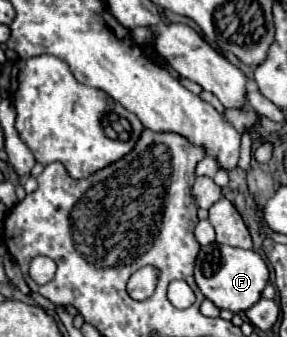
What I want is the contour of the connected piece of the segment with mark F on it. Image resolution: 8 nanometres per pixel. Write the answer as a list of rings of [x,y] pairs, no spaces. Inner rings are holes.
[[[218,242],[200,248],[200,254],[196,258],[196,268],[194,268],[194,278],[204,298],[214,302],[214,306],[218,306],[220,310],[224,308],[234,314],[248,310],[260,300],[268,276],[270,276],[268,266],[260,258],[260,254],[256,254],[254,250],[242,250]]]

